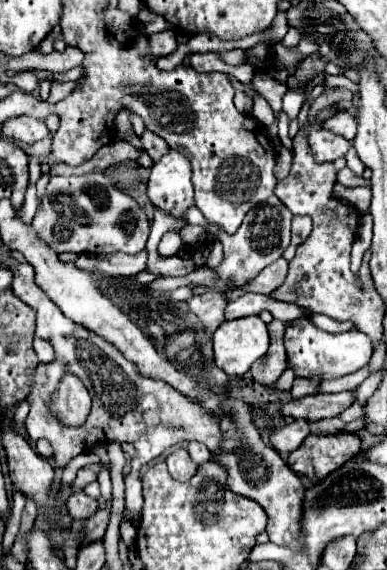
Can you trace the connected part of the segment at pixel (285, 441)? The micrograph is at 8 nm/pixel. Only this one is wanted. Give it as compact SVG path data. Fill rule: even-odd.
M295 419L291 425L285 425L283 429L271 431L271 443L281 453L291 453L295 447L303 443L303 439L309 435L309 423L305 419Z

